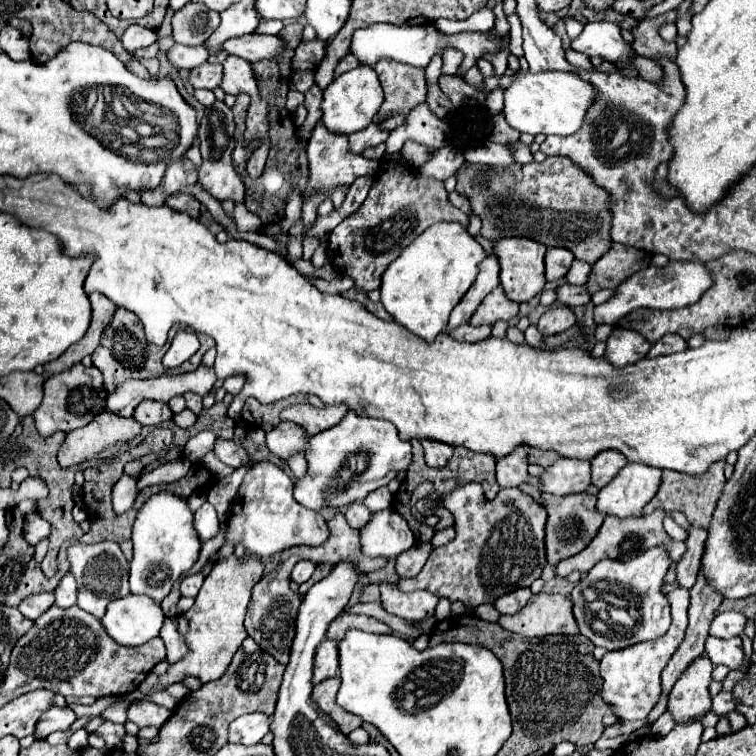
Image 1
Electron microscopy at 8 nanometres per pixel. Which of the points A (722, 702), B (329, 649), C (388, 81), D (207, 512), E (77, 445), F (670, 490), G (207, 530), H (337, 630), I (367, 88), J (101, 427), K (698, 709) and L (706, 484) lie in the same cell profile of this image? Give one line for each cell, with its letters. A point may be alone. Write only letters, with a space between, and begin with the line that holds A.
A
B
C
D G
E J
F L
H
I
K

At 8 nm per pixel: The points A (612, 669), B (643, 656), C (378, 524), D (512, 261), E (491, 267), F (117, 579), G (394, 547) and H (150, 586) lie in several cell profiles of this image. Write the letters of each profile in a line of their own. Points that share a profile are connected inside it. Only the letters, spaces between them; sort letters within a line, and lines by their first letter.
A B
C G
D
E
F
H

